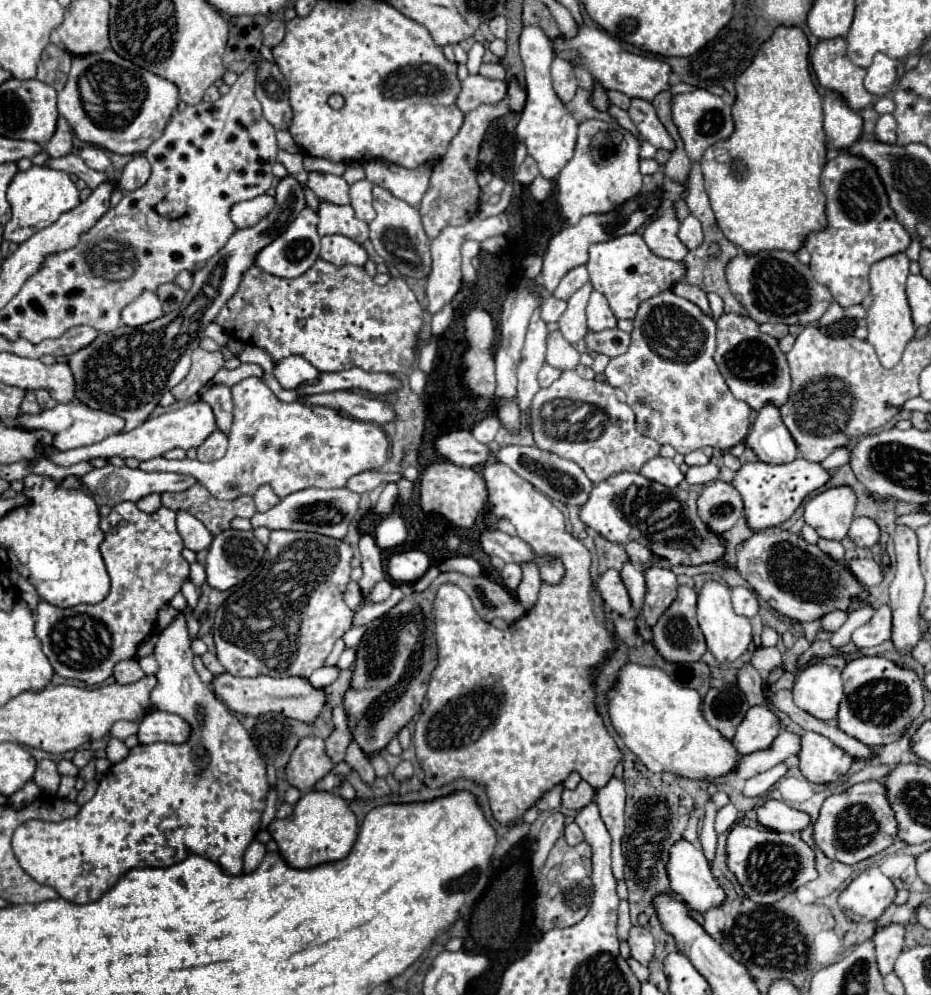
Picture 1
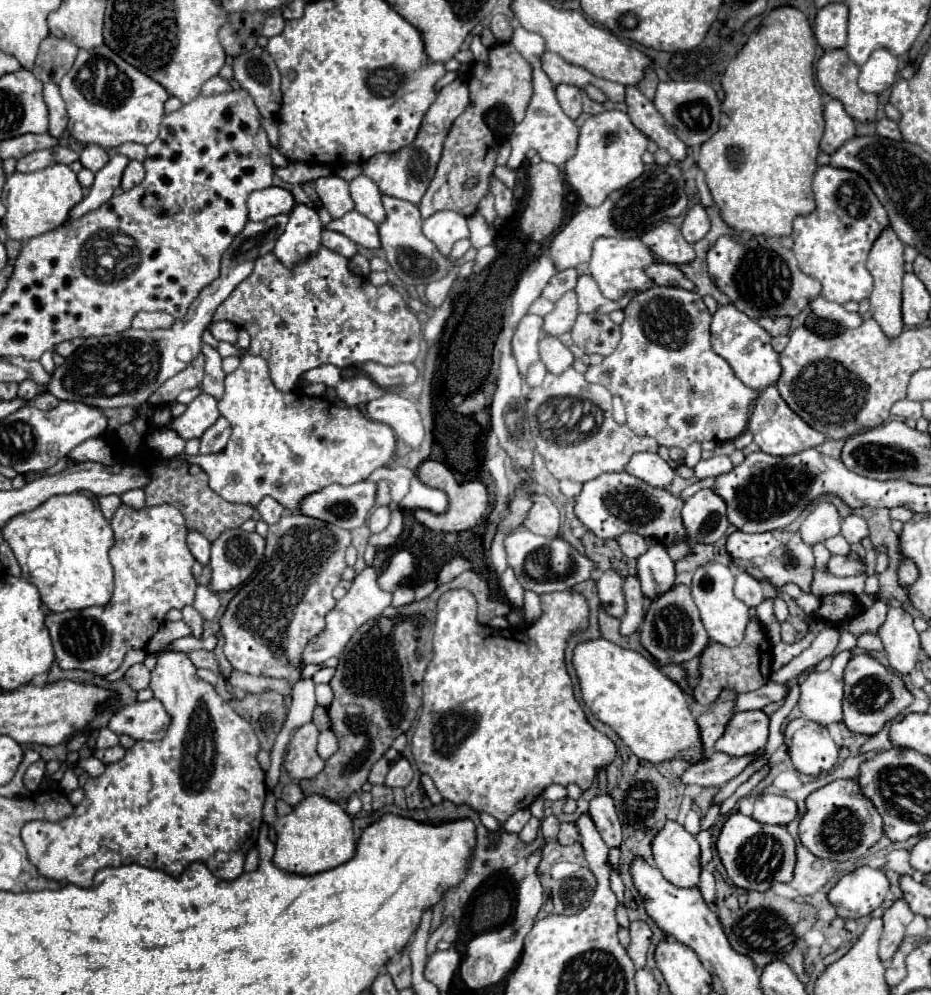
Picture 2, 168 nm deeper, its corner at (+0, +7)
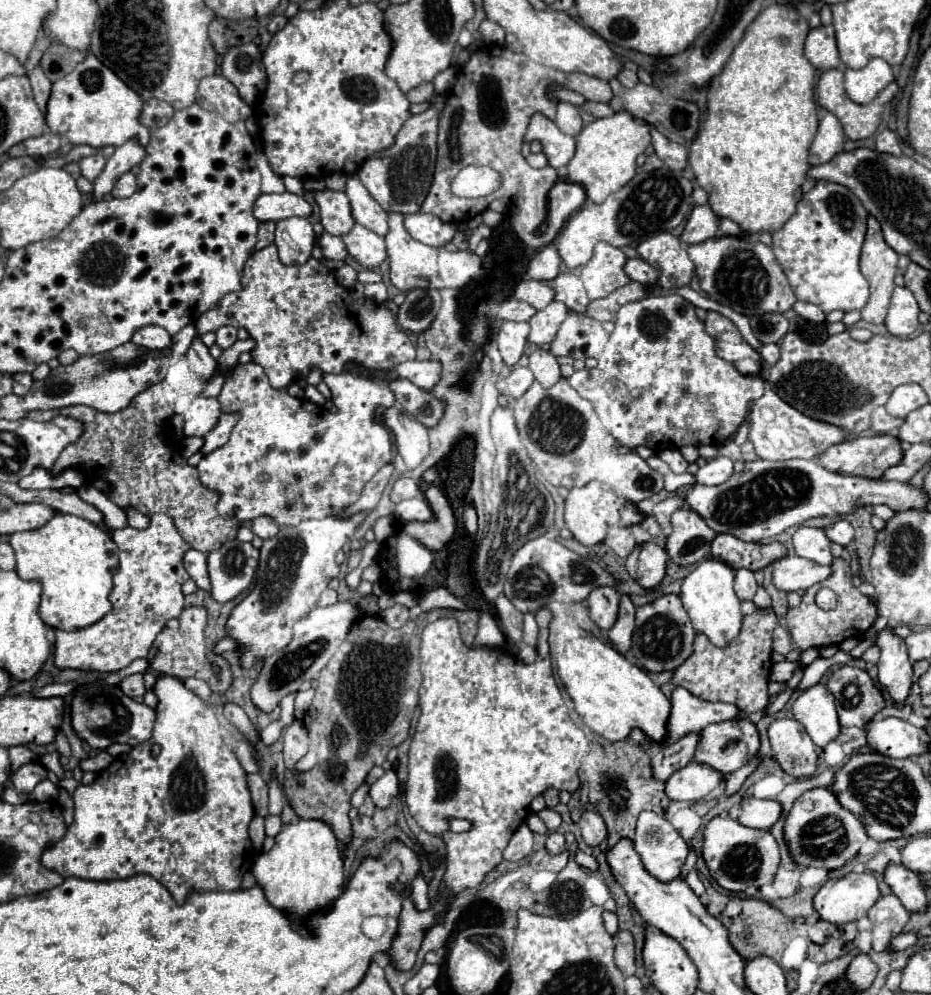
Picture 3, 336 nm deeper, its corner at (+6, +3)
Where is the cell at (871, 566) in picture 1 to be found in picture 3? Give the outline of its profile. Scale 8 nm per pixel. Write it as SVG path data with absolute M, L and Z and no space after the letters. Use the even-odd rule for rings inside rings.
M800 556L782 558L782 560L774 562L772 568L774 568L776 588L784 590L784 592L808 590L810 586L832 576L830 566L822 566L822 564L810 562L810 560L800 558Z

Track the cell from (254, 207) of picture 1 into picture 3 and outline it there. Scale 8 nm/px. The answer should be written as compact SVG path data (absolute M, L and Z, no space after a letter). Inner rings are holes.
M262 194L254 204L254 218L260 222L286 220L292 216L310 216L312 206L298 194Z

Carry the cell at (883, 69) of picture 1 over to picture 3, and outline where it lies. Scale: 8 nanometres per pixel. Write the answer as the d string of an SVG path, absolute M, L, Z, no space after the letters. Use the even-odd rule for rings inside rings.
M872 58L864 68L860 70L846 70L844 88L846 94L858 102L868 104L872 102L890 82L894 80L894 72L890 64L882 58Z

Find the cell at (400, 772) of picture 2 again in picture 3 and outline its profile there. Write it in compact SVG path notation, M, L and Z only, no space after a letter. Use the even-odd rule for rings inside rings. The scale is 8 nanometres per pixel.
M388 770L382 778L378 778L370 786L370 798L378 808L386 808L396 794L398 794L398 776L394 770Z

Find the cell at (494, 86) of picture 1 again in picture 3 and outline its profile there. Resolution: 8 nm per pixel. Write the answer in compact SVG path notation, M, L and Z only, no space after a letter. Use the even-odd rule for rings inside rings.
M436 94L432 106L426 112L410 116L404 122L390 150L386 150L380 156L374 154L366 158L366 162L362 162L358 170L358 178L386 212L412 214L420 210L422 200L426 198L426 192L432 182L432 172L434 172L434 162L436 162L438 122L440 122L440 114L444 106L446 106L446 94Z

